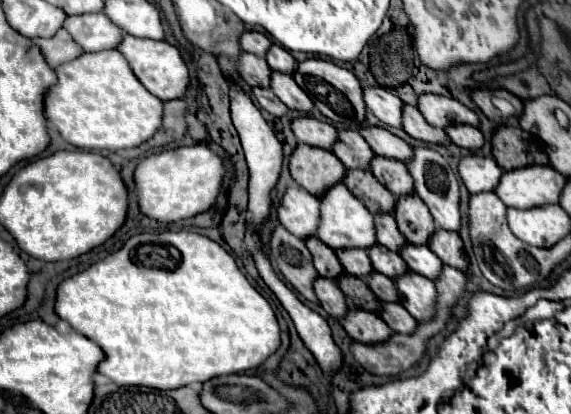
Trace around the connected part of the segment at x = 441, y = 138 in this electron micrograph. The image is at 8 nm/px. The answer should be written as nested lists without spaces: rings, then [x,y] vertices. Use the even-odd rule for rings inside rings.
[[[412,105],[402,107],[402,129],[408,135],[412,135],[416,139],[422,139],[426,143],[444,143],[444,141],[448,141],[444,129],[434,129],[430,125],[426,125],[424,117]]]

